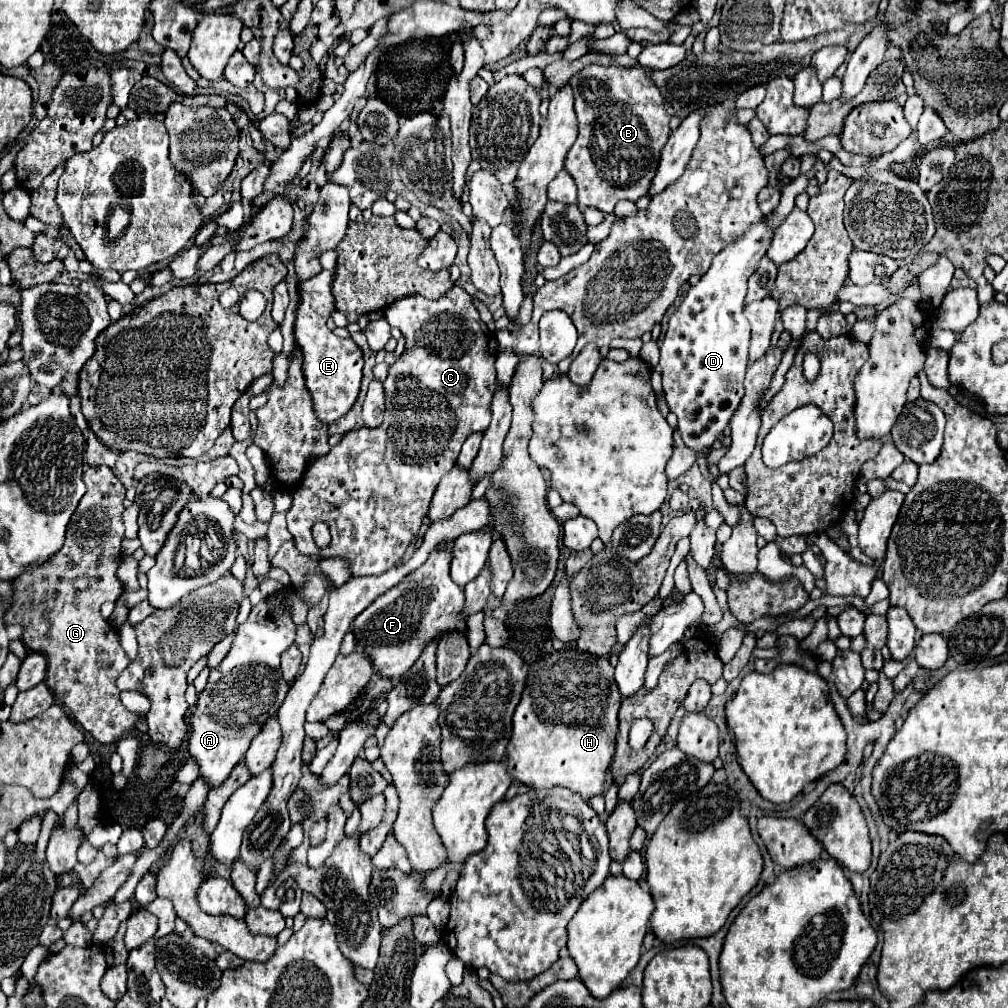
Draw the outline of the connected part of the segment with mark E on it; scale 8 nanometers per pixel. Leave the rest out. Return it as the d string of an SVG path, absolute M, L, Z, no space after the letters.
M325 269L313 275L311 279L301 281L299 285L301 299L299 299L299 309L295 317L295 339L303 359L305 387L311 395L313 411L317 419L327 425L341 419L357 401L361 369L363 369L363 353L353 343L353 339L335 337L331 329L325 325L331 311L335 309L331 281L333 281L333 271L325 271Z

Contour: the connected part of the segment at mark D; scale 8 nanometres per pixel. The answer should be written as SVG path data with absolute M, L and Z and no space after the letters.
M765 217L759 225L751 227L741 239L737 239L735 245L725 247L711 263L709 271L699 279L697 285L689 289L679 309L669 319L669 329L663 337L661 345L661 377L663 377L663 393L669 409L679 419L679 433L689 449L695 451L695 455L709 451L711 445L721 437L723 429L729 425L731 415L735 413L735 407L739 407L745 387L743 377L749 363L749 341L751 341L751 327L749 321L743 315L745 309L745 295L747 295L747 279L757 269L759 259L765 255L769 241L773 233L765 225Z

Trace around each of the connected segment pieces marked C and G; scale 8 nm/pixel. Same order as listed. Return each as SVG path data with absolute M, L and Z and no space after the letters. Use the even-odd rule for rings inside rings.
M453 287L449 289L441 299L437 301L431 301L431 299L425 299L421 295L409 295L409 297L403 297L399 301L395 301L395 305L389 305L385 309L385 319L389 321L389 325L397 327L403 335L405 335L405 351L397 357L397 361L389 367L389 375L387 379L383 381L383 387L385 387L385 419L379 427L375 429L369 429L369 427L361 427L361 429L353 429L349 433L343 435L343 439L323 457L315 459L309 463L309 467L305 469L303 473L303 479L301 479L301 487L295 489L293 493L293 505L291 509L287 511L287 529L289 533L293 535L295 539L295 545L297 549L303 553L303 555L311 555L311 557L341 557L349 563L349 569L351 569L351 575L353 577L365 577L365 575L379 575L387 569L391 569L397 561L401 561L405 549L409 547L411 541L415 541L421 525L423 525L423 517L429 513L429 503L431 503L431 497L435 493L435 487L439 485L441 477L457 463L457 455L461 451L461 445L463 441L471 435L471 433L477 433L477 431L485 431L487 429L487 423L491 421L491 411L489 411L489 401L491 401L491 395L495 391L495 359L497 359L497 341L495 341L495 335L487 329L487 325L481 321L479 317L479 311L475 309L473 305L473 297L463 291L461 287ZM317 521L325 521L331 529L331 545L325 547L325 549L319 549L311 537L311 527L313 523Z
M101 465L101 467L87 467L85 473L83 473L83 481L85 481L85 485L87 485L87 493L85 493L83 499L79 501L79 507L77 507L75 515L71 517L71 523L67 525L67 537L65 537L63 547L53 555L53 559L47 559L45 563L39 563L37 567L27 569L23 575L19 575L19 579L13 581L13 591L15 591L15 595L13 595L13 605L11 605L9 611L5 613L5 623L25 625L23 643L25 643L31 651L39 651L41 655L45 655L45 659L47 659L45 685L47 685L47 687L55 693L55 697L71 711L71 715L75 717L75 721L77 721L85 731L89 731L97 741L101 741L101 743L117 743L127 731L133 731L135 725L141 721L141 715L129 711L129 709L121 703L121 699L119 699L119 693L121 693L121 691L117 689L117 679L119 679L119 675L127 669L129 657L127 657L127 653L123 651L123 647L121 647L121 643L119 643L119 635L117 635L115 627L109 625L109 621L101 617L101 605L103 605L105 601L117 601L117 597L123 593L123 587L121 587L121 583L117 581L115 571L117 571L117 567L119 567L119 563L121 563L121 539L123 539L123 531L125 531L123 519L121 519L121 515L123 515L123 501L125 501L125 487L123 487L121 481L113 475L113 471L111 471L109 467L105 467L105 465Z

